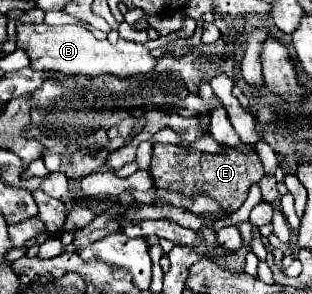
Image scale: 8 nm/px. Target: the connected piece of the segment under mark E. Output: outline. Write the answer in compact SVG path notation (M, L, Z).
M156 143L150 163L150 175L158 189L172 189L182 195L204 193L216 199L216 203L220 203L224 211L234 213L246 201L252 183L256 183L264 175L264 169L260 157L254 151L242 153L240 149L224 147L218 153L198 153L192 149L184 151L184 147L178 145Z

